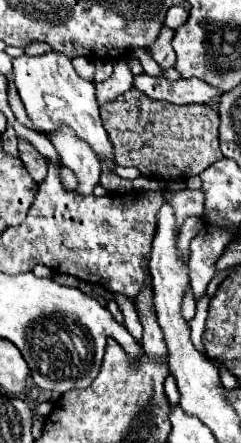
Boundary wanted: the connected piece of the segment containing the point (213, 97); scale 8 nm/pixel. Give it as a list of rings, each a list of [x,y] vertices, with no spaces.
[[[140,74],[134,78],[134,88],[146,94],[152,100],[162,100],[170,104],[210,104],[216,102],[222,94],[220,90],[212,90],[212,86],[190,78],[170,82],[166,78],[152,78],[148,74]]]

